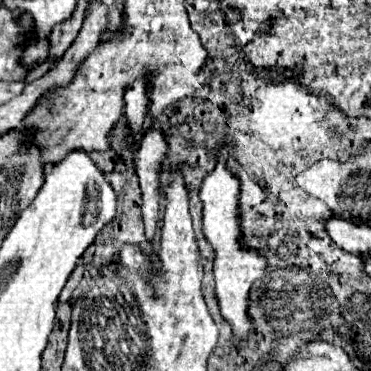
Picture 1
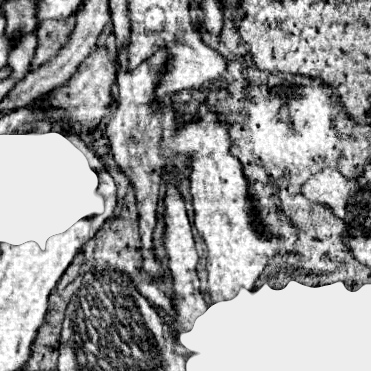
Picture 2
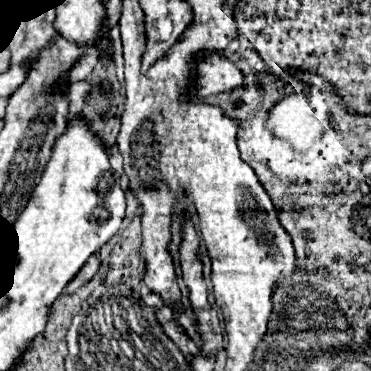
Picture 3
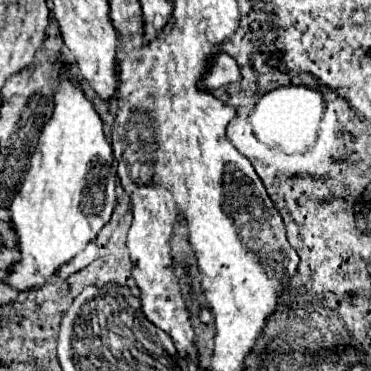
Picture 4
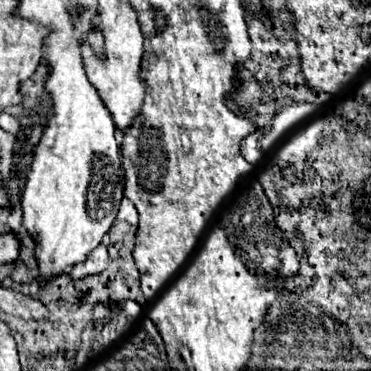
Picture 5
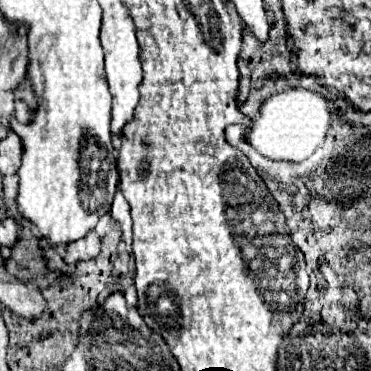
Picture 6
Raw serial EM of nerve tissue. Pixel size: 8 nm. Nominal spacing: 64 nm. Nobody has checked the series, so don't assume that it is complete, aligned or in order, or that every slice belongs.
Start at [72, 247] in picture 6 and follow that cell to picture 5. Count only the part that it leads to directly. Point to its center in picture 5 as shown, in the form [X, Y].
[95, 263]

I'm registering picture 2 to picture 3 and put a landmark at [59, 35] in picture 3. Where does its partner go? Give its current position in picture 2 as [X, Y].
[51, 26]

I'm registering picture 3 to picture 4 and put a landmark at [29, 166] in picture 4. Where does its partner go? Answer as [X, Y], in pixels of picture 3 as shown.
[37, 175]

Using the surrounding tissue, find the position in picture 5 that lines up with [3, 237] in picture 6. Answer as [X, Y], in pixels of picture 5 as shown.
[11, 246]

